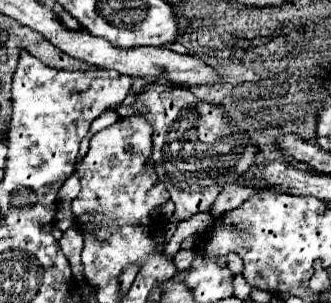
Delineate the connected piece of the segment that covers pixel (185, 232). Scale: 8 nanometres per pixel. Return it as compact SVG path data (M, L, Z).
M198 212L190 217L190 219L178 223L174 237L170 239L168 249L166 249L168 259L174 259L174 255L178 253L178 249L180 249L180 245L184 239L191 237L191 235L194 236L200 234L201 231L204 231L204 229L208 227L209 221L210 225L214 221L214 218L210 214L206 212Z

